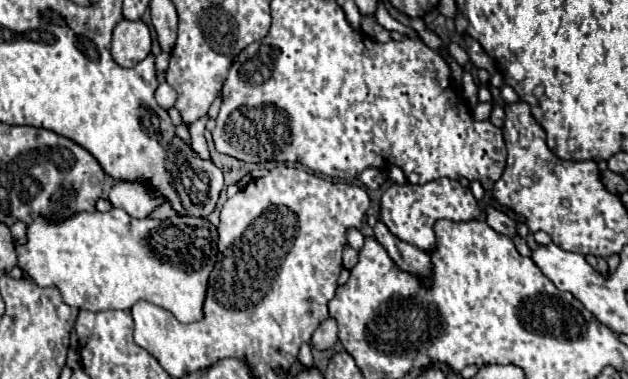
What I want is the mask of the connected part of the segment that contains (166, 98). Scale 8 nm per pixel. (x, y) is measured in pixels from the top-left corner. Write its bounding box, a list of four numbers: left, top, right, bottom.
[155,83,177,107]

